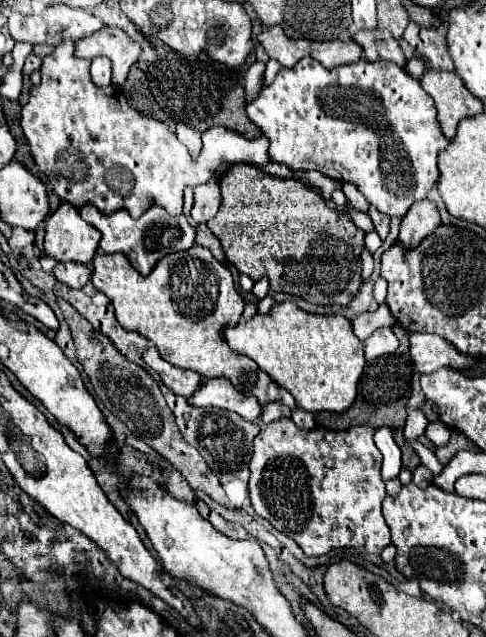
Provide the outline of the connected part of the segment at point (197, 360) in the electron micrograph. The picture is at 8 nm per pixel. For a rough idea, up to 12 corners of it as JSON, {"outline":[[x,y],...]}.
{"outline":[[194,246],[140,276],[96,254],[92,284],[170,364],[262,404],[294,396],[222,332],[244,298]]}

